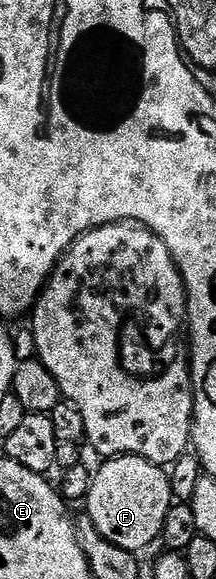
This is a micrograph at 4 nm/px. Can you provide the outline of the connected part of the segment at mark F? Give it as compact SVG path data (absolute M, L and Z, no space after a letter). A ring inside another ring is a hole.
M137 455L114 456L102 461L101 463L103 464L100 466L99 470L97 468L92 475L90 490L87 491L85 497L85 505L87 504L87 512L89 514L89 516L87 516L88 521L94 525L96 530L102 534L103 539L107 540L109 543L121 546L123 549L127 549L136 554L140 553L141 549L147 547L155 540L156 542L158 541L158 538L162 535L163 527L167 523L167 517L172 513L173 508L171 508L171 502L173 500L173 488L166 474L168 471L164 467L151 463L147 459L143 459Z

